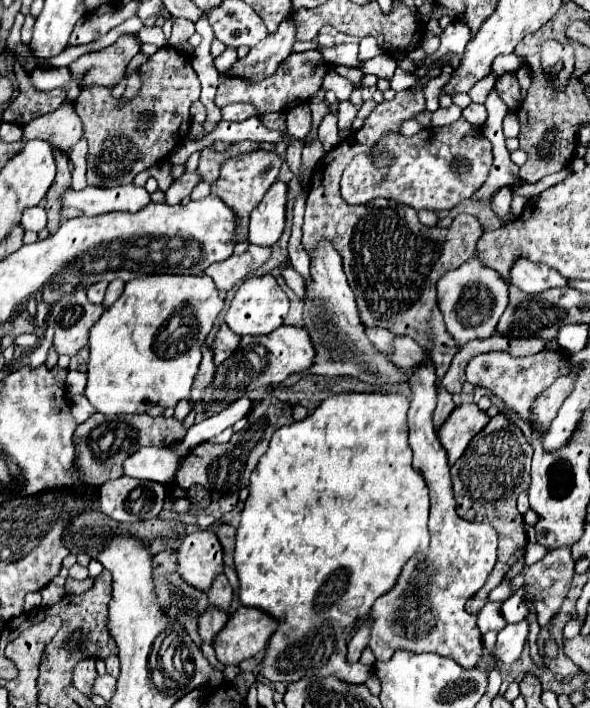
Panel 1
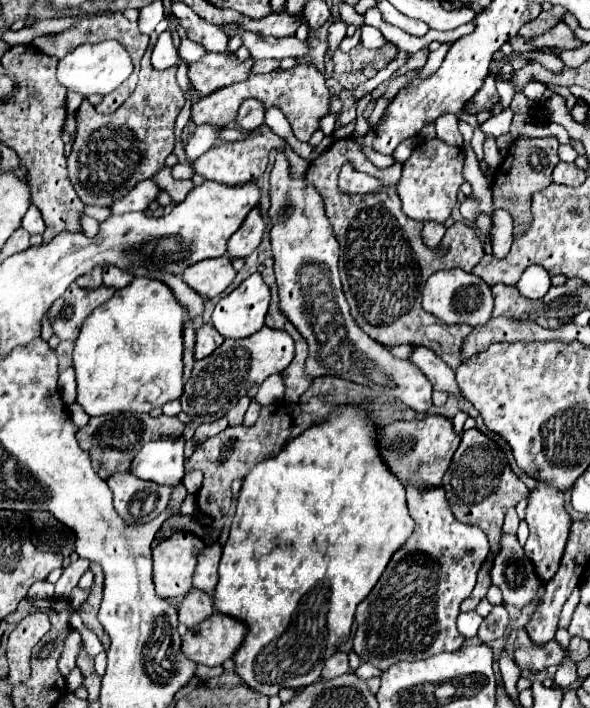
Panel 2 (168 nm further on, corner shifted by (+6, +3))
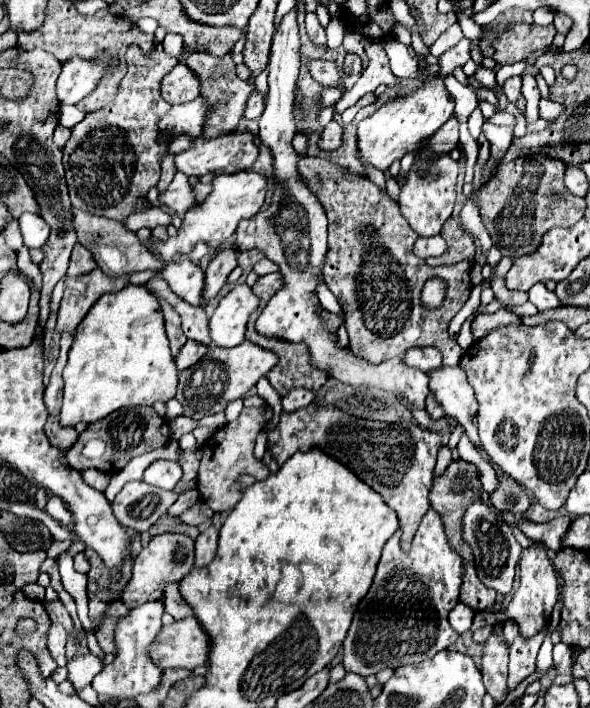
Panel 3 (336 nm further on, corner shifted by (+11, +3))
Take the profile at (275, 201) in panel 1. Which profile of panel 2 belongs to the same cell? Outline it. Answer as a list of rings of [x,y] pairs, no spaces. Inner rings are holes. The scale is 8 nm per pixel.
[[[255,208],[255,210],[249,212],[243,226],[229,240],[229,246],[227,246],[229,260],[247,258],[259,246],[263,232],[265,232],[265,222],[263,222],[263,216],[261,216],[259,208]]]

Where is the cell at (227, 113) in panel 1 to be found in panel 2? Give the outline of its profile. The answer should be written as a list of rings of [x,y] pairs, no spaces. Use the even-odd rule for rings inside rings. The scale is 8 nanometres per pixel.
[[[249,98],[249,100],[245,100],[245,102],[241,104],[239,116],[237,116],[237,124],[239,124],[243,130],[247,130],[247,132],[257,130],[257,128],[263,124],[263,120],[265,120],[265,106],[263,106],[259,100]]]

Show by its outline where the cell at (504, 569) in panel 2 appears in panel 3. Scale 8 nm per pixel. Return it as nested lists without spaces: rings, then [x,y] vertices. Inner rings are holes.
[[[480,500],[474,502],[464,516],[464,540],[468,540],[468,544],[474,550],[476,572],[478,572],[478,578],[482,580],[482,584],[486,584],[488,588],[494,588],[500,594],[510,594],[522,548],[516,542],[510,528],[504,522],[500,522],[496,518],[496,514],[490,512],[488,506]]]

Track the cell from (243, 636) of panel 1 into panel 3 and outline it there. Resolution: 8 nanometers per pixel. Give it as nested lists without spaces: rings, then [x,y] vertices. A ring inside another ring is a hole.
[[[190,616],[172,626],[164,626],[156,644],[152,644],[152,660],[166,668],[194,670],[204,666],[210,656],[210,636],[204,632],[200,622]]]

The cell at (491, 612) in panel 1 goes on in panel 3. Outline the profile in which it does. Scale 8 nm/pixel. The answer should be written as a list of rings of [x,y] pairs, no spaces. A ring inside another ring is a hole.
[[[458,602],[458,604],[452,608],[452,612],[450,612],[448,618],[450,618],[452,628],[454,628],[458,634],[464,634],[464,632],[468,632],[470,626],[472,626],[472,616],[474,616],[474,610],[468,608],[466,604]]]

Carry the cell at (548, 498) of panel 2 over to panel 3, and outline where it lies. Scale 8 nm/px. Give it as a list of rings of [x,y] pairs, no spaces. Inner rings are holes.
[[[534,540],[530,548],[522,550],[520,558],[520,588],[516,590],[512,602],[504,610],[506,618],[514,618],[520,626],[522,636],[534,636],[540,632],[540,626],[550,618],[552,608],[558,598],[558,582],[556,582],[556,572],[552,566],[552,560],[548,558],[548,546],[540,540]]]

